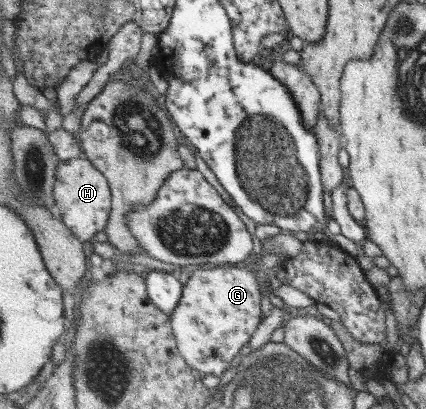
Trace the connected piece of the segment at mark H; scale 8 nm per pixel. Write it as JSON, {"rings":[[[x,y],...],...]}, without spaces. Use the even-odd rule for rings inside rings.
{"rings":[[[85,156],[66,160],[65,162],[60,163],[58,167],[54,195],[56,205],[60,210],[59,216],[67,226],[70,226],[73,229],[73,232],[83,242],[85,242],[85,240],[93,241],[94,236],[98,232],[105,231],[107,225],[110,223],[113,196],[109,181],[107,180],[107,177],[95,168],[94,164]]]}

